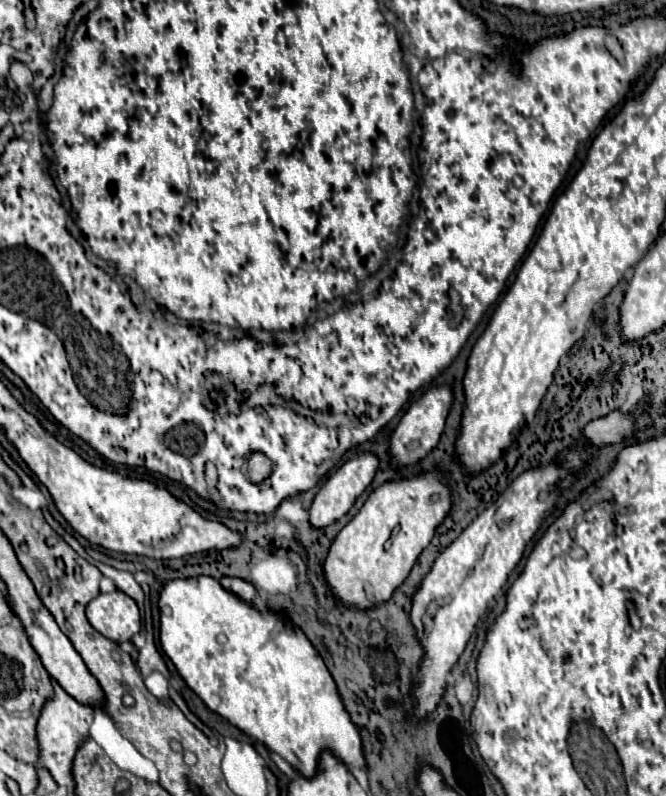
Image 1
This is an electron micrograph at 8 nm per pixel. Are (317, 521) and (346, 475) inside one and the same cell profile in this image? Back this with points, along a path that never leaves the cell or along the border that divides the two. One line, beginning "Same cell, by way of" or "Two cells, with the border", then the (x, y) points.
Same cell, by way of (318, 522)

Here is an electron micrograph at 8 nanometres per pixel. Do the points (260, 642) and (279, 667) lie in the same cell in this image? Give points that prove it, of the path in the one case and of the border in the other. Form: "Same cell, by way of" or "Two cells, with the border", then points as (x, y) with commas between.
Same cell, by way of (252, 650), (272, 660)

